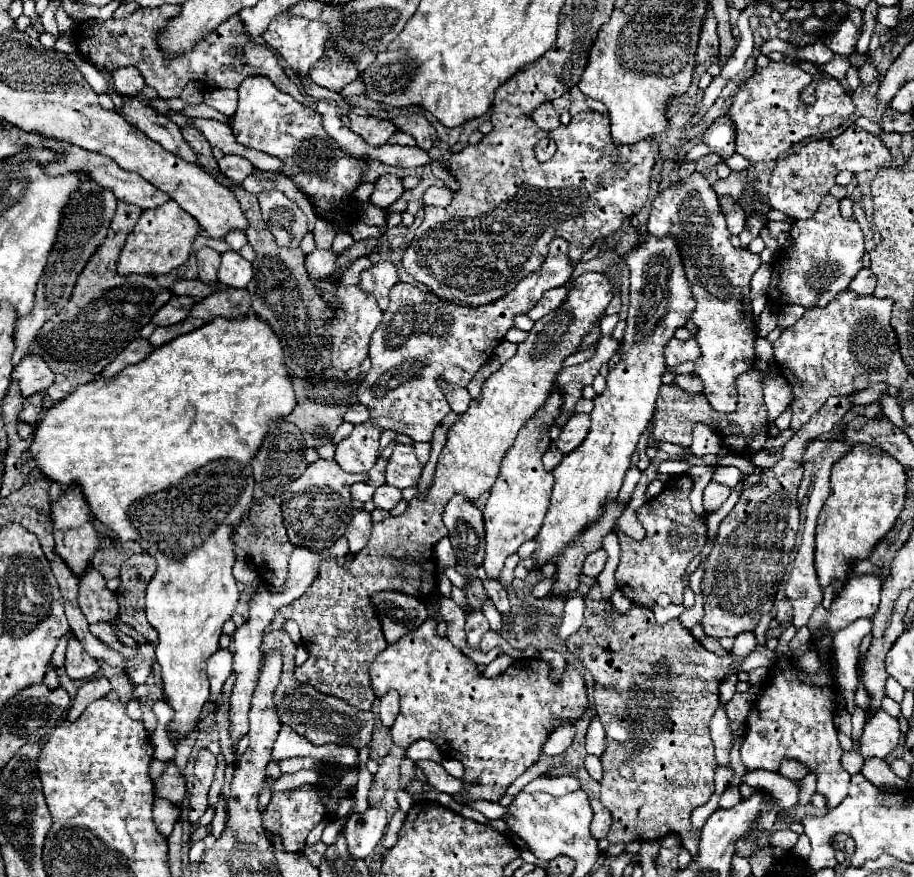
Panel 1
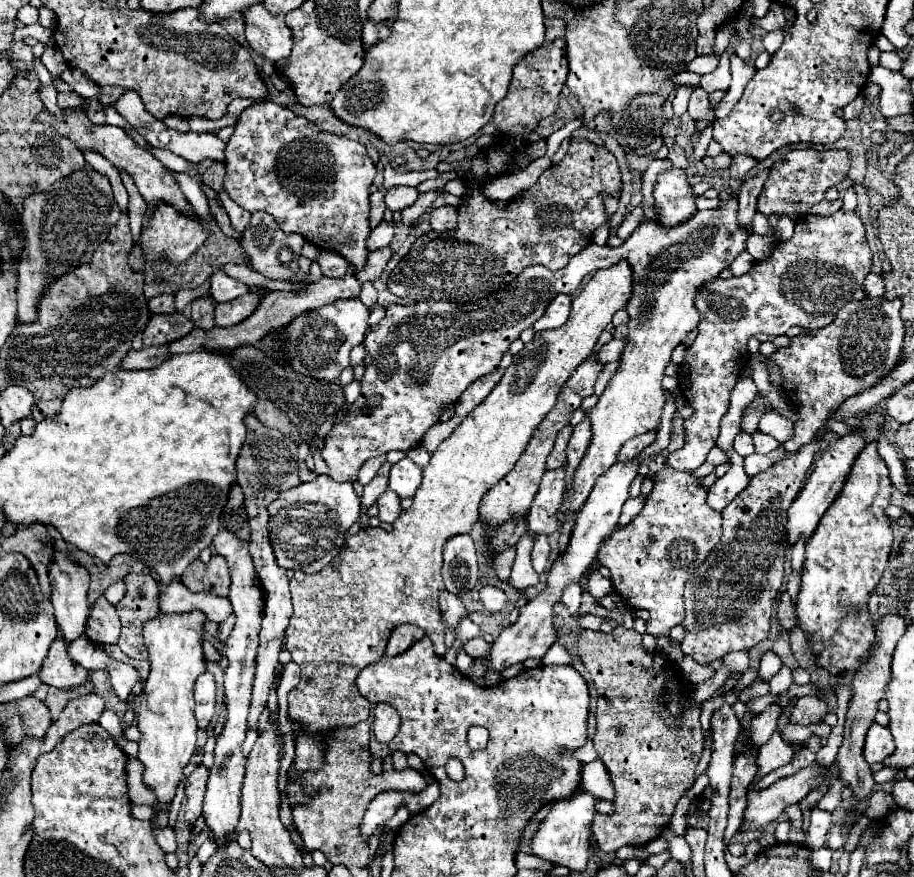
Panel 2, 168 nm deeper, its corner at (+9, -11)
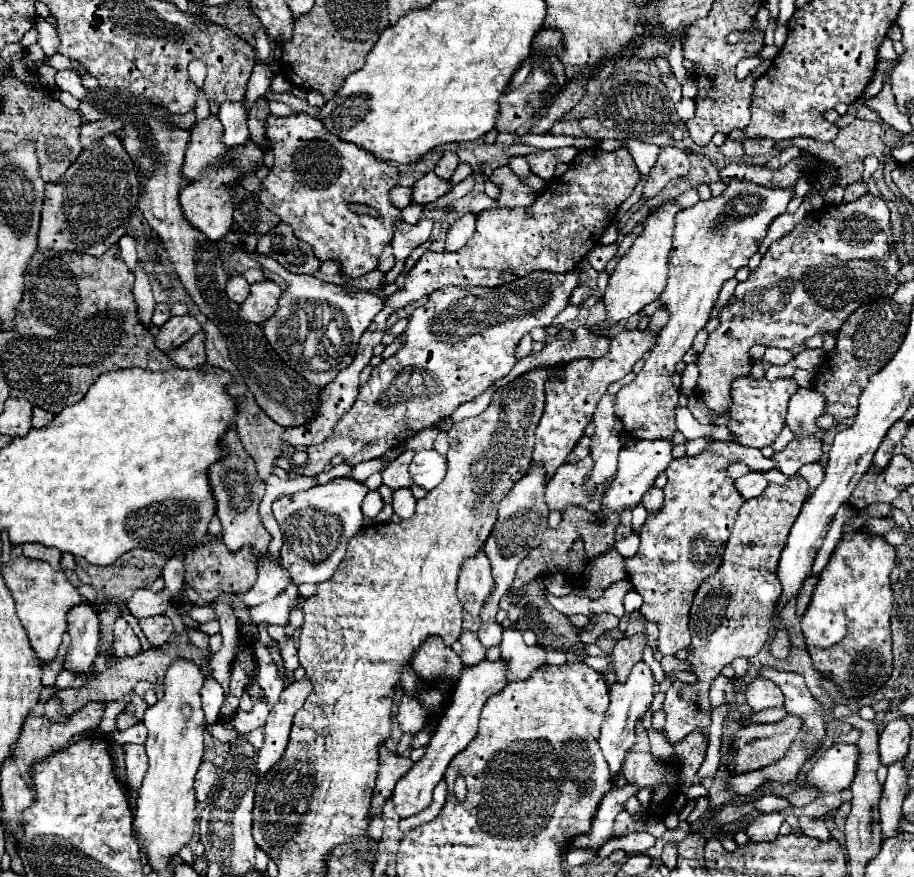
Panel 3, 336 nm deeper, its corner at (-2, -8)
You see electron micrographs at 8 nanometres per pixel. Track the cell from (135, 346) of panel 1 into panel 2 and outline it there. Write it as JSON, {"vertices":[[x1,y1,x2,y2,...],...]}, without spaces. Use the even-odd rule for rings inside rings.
{"vertices":[[153,346,153,348,131,350,129,356,125,356,125,364,121,368,123,370,151,370,151,368,163,364,171,356,173,354,169,352,167,346]]}

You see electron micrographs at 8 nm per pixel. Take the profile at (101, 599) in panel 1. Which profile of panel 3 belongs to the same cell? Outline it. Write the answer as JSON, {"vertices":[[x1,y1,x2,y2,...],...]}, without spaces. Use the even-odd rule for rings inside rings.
{"vertices":[[118,615,116,623,114,623,112,649,114,649,114,655,118,655,118,657,132,657,132,655,140,653,140,641,122,615]]}

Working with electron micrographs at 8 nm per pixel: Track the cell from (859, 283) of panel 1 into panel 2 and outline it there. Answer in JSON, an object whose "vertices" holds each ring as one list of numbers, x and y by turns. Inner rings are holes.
{"vertices":[[869,274,865,278,865,292,869,298,879,298,885,294,885,282,881,274]]}

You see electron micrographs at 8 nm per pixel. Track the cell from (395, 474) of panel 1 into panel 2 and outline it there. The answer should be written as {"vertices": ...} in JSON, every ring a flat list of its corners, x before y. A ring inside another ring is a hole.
{"vertices":[[403,458,391,466,389,488,397,492,399,498,413,498,421,484,421,478,423,478,421,474,423,474,423,468,419,468,413,460]]}

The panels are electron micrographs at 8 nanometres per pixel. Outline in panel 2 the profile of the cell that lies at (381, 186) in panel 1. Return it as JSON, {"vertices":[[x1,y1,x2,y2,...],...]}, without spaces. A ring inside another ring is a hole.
{"vertices":[[395,186,385,194,385,204,389,210,405,210,409,206,415,204,419,196,417,188,409,188,409,186]]}

